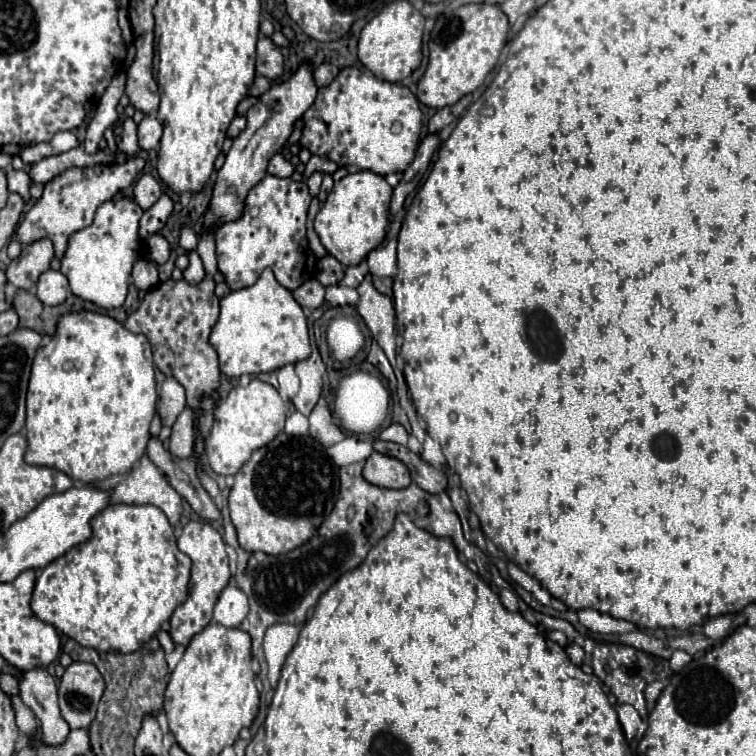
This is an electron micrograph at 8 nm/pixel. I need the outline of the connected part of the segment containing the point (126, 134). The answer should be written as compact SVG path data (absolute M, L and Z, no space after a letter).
M125 118L123 126L121 126L121 134L117 138L117 148L129 156L135 156L139 152L139 144L137 144L137 124L133 122L133 118Z

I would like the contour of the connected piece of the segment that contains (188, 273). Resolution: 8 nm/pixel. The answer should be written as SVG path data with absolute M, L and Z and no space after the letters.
M189 252L189 266L187 266L187 270L183 272L183 278L185 278L189 284L199 284L199 282L205 278L203 262L201 262L201 258L197 256L197 252Z

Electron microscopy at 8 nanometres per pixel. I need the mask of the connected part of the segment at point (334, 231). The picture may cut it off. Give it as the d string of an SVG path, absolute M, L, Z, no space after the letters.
M369 170L351 172L335 182L335 188L315 218L315 232L319 234L327 252L335 256L343 266L359 264L373 248L383 242L389 220L391 194L393 188L385 182L385 178Z

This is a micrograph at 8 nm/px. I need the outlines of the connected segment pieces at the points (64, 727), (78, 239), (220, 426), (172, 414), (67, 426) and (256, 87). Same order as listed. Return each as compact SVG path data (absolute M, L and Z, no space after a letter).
M45 668L23 672L19 678L19 696L35 712L41 724L41 738L45 746L61 746L67 740L69 724L65 724L59 704L57 686Z
M131 198L109 200L97 208L91 226L69 236L67 250L61 258L61 272L67 276L75 296L107 310L123 306L133 264L143 256L143 242L139 236L141 216L141 206Z
M253 378L245 388L235 386L213 410L213 428L205 442L205 456L215 474L237 474L239 468L249 460L253 450L265 446L273 436L277 436L284 428L285 402L279 392L257 378Z
M169 376L159 390L159 414L163 426L173 426L185 406L185 388L173 376Z
M69 312L65 316L61 316L61 320L57 322L57 332L53 334L53 338L37 350L37 356L33 360L33 368L31 368L31 380L29 380L29 390L26 396L26 437L27 450L25 452L25 462L27 464L37 464L37 466L47 466L47 468L55 468L65 472L69 478L73 480L81 480L83 484L97 484L109 476L115 474L125 474L129 472L137 460L141 460L141 456L147 450L147 442L149 442L149 424L155 416L157 410L157 384L155 384L155 364L153 364L153 354L151 354L151 344L143 334L133 334L129 332L123 324L119 324L117 320L113 320L111 316L99 314L99 312Z
M257 76L255 82L253 82L253 86L251 86L251 90L249 90L249 96L259 98L263 92L269 90L269 86L271 86L271 82L269 82L265 76Z

